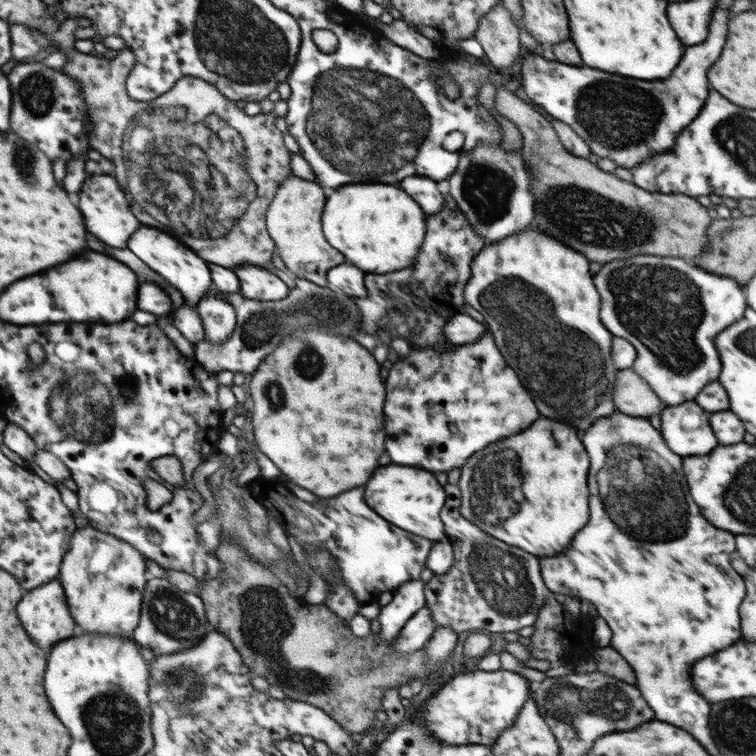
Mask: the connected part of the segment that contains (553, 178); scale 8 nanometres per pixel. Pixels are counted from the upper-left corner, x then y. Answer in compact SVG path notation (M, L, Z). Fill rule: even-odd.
M503 80L500 85L496 85L495 104L500 115L512 121L520 133L522 133L523 148L521 156L523 157L523 162L527 165L529 172L532 174L532 194L534 194L534 197L536 198L536 214L534 215L534 220L531 223L532 228L536 228L539 232L542 232L547 236L551 236L553 240L559 241L562 244L567 244L570 248L572 248L572 250L576 250L576 252L583 253L589 262L594 261L599 262L600 264L604 264L616 259L627 259L631 256L638 255L680 257L684 260L687 260L688 262L691 262L694 260L694 258L696 258L696 255L700 255L700 253L702 253L704 244L710 244L707 242L706 228L709 228L713 220L710 217L710 213L708 213L706 207L704 207L701 203L698 203L696 199L686 195L646 191L636 186L633 182L626 182L625 180L616 177L616 175L613 175L612 173L605 172L603 169L600 169L597 164L592 164L592 162L590 162L588 159L582 159L573 156L571 152L568 152L568 150L564 148L563 144L557 138L557 133L553 130L552 124L548 122L548 120L544 118L542 114L536 112L536 110L534 110L530 104L526 104L526 102L520 100L520 98L518 98L518 96L516 96L513 91L508 90L508 84L505 80Z

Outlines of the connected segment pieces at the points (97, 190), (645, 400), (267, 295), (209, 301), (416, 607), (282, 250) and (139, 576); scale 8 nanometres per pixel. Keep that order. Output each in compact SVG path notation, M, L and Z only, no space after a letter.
M100 173L89 175L87 178L88 180L82 186L78 204L80 204L80 208L84 208L84 220L88 220L88 230L96 238L106 242L108 246L126 248L126 242L130 240L130 236L140 228L140 221L136 215L132 214L124 191L120 189L116 177L112 175Z
M633 368L618 372L618 380L614 384L614 404L616 410L628 416L645 419L666 407L652 387L644 379L638 378Z
M242 264L233 270L240 281L240 293L246 298L279 301L288 296L289 288L274 272L254 264Z
M204 295L196 305L196 311L204 325L204 339L212 343L224 343L236 328L234 305L221 295Z
M417 579L401 584L393 591L392 601L381 608L377 617L381 624L381 631L377 634L379 642L396 640L404 624L425 607L424 586L423 582Z
M291 174L278 187L266 213L267 232L274 240L277 252L286 267L298 278L309 280L318 286L329 286L328 270L347 263L344 255L330 245L323 234L322 214L326 198L324 188L320 187L316 181Z
M90 525L76 529L72 538L72 552L68 552L68 560L64 560L64 572L60 572L60 582L64 584L63 588L68 588L67 604L72 604L72 612L76 612L78 632L91 636L131 639L132 631L141 618L143 593L147 584L146 559L139 549L112 533L100 531Z

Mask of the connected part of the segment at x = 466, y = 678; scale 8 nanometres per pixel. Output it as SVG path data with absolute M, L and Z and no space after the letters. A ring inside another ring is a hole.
M510 670L462 673L443 685L436 695L430 696L415 716L421 719L432 736L444 744L492 747L500 738L500 732L515 724L515 719L530 696L530 688L528 678Z

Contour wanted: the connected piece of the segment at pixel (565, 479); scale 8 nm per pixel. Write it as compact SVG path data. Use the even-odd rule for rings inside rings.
M540 418L530 428L475 452L461 470L460 514L490 536L538 558L568 550L576 532L588 524L588 454L576 430L566 424ZM504 500L514 510L508 518L500 516L506 512L500 510Z

